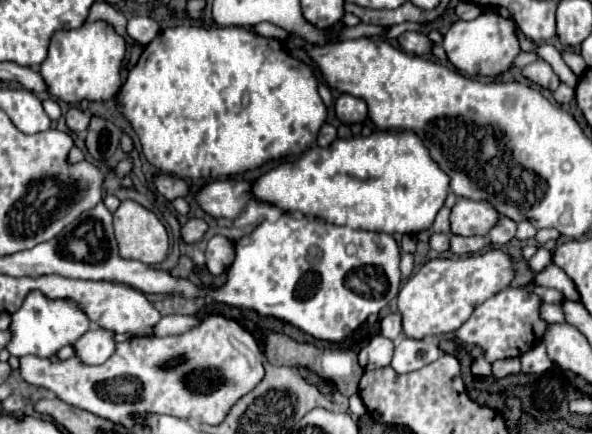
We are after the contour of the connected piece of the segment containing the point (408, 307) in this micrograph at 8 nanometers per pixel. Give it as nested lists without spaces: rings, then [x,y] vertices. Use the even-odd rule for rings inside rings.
[[[486,249],[484,253],[460,259],[432,259],[424,263],[398,293],[398,311],[402,315],[404,335],[424,339],[428,335],[458,331],[480,303],[510,285],[516,275],[512,263],[512,257],[502,249]]]

